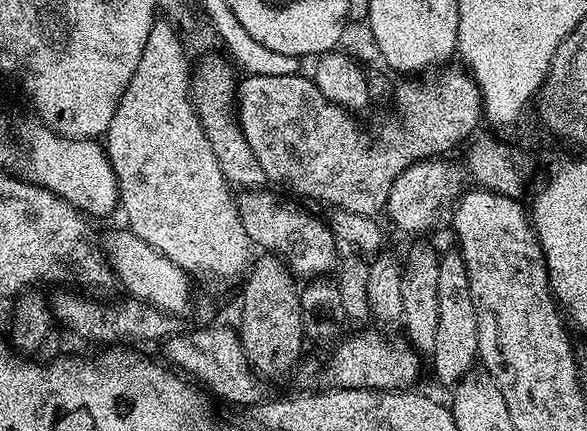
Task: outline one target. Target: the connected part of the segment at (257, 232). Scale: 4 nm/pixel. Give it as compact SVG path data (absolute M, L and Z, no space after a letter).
M256 189L241 195L244 196L238 199L238 210L242 229L246 229L250 241L261 252L279 257L293 276L304 281L323 276L325 274L323 271L332 273L337 270L338 240L321 216L319 219L318 216L311 215L310 212L303 211L292 203L283 203L278 196L271 195L268 189Z

